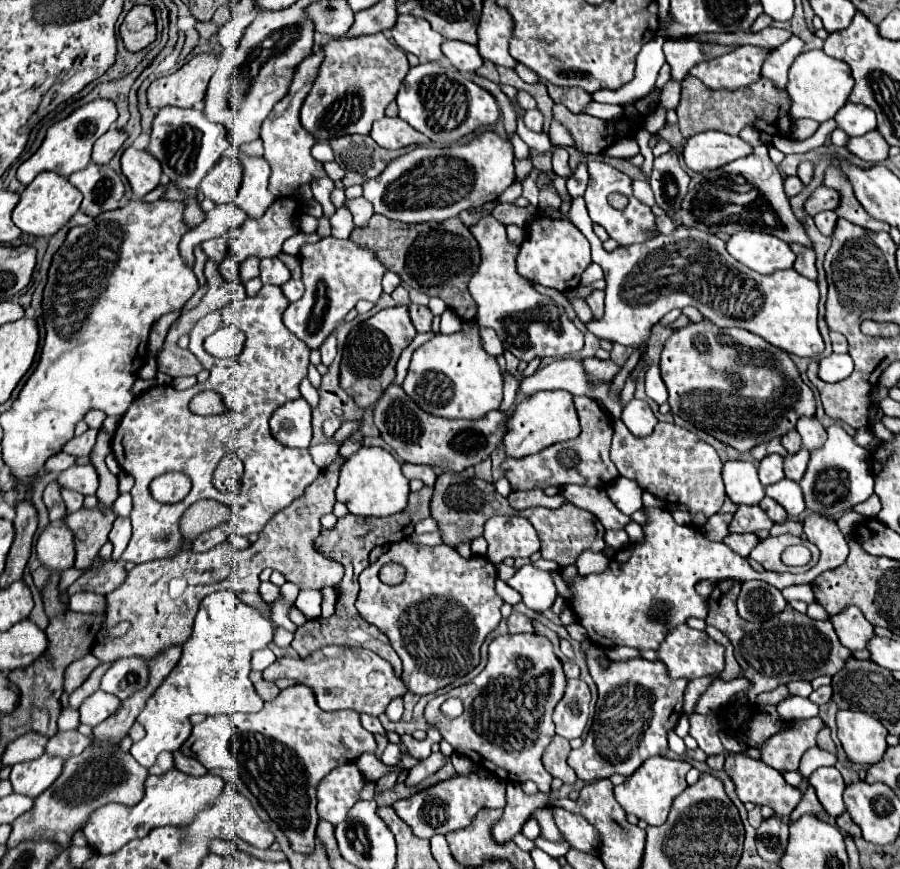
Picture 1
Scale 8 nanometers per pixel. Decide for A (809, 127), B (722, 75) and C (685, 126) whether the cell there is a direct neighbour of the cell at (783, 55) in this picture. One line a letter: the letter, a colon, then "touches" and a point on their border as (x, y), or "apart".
A: apart
B: touches (763, 61)
C: touches (775, 84)

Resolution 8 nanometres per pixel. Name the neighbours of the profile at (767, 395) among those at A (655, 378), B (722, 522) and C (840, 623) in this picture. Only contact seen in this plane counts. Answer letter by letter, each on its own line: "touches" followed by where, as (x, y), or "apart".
A: touches (663, 381)
B: apart
C: apart

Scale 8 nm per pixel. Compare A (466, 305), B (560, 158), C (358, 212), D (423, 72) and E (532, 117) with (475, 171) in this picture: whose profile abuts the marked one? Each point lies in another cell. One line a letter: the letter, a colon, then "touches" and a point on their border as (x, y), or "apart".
A: touches (413, 224)
B: apart
C: touches (370, 203)
D: touches (449, 143)
E: apart

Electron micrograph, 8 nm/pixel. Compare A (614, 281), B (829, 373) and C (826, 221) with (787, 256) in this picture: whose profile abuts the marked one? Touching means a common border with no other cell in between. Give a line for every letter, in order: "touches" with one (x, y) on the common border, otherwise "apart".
A: touches (749, 267)
B: apart
C: apart

